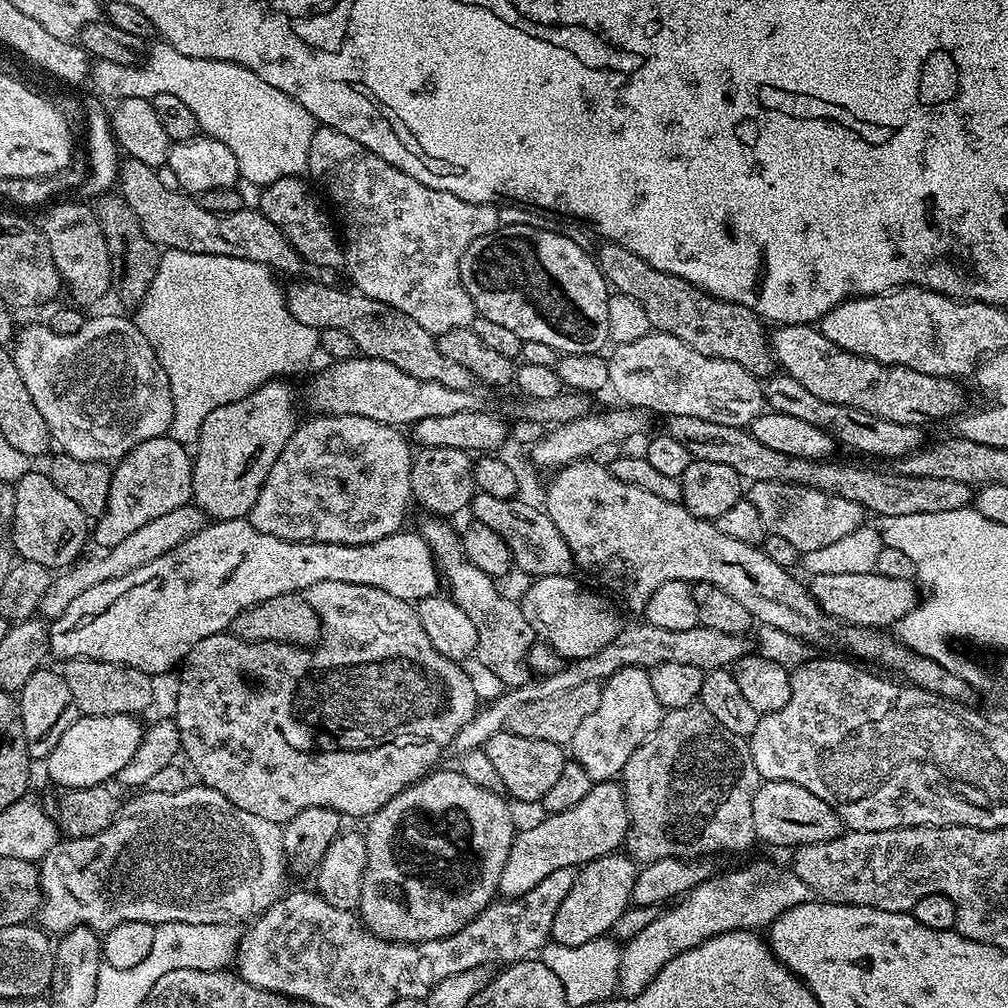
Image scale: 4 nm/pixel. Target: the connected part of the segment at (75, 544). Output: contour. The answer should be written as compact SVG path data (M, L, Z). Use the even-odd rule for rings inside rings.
M47 471L28 472L15 481L14 514L10 518L10 543L22 560L38 562L49 570L64 570L81 559L80 551L90 540L90 520L71 498L66 498L48 477Z

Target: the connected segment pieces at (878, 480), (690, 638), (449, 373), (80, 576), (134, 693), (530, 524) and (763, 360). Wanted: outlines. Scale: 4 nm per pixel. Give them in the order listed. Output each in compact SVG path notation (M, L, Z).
M669 416L666 424L666 435L678 438L678 442L690 450L694 460L722 462L722 466L730 466L730 470L734 470L744 482L786 482L838 494L842 498L850 498L850 502L858 502L865 513L872 515L873 512L876 518L902 514L942 514L969 507L974 500L973 485L950 482L950 478L914 478L894 470L883 472L880 468L863 468L860 464L832 464L823 459L791 457L758 442L747 427L735 428L693 416Z
M639 622L640 624L632 624L621 627L620 632L614 638L614 642L610 642L606 646L602 646L602 650L598 650L594 654L590 654L581 660L569 659L565 663L564 668L557 673L549 676L541 676L539 678L529 679L528 683L523 684L520 688L513 688L505 691L505 696L500 696L493 702L489 708L481 707L473 716L470 722L466 722L466 726L462 726L462 730L456 735L454 744L460 752L469 752L471 748L479 748L488 741L491 736L505 731L508 716L518 707L526 702L532 702L538 698L550 698L554 694L562 694L566 690L579 686L582 682L605 681L610 679L614 674L618 674L618 670L623 668L646 668L651 670L654 666L658 666L662 662L683 662L689 666L698 666L705 670L713 668L728 668L735 665L741 656L749 651L747 639L744 636L731 636L730 634L722 634L713 628L705 628L697 626L690 630L661 630L659 626L650 626L647 622Z
M293 279L289 283L292 285L286 288L288 309L294 318L298 318L298 322L306 322L306 326L317 330L346 330L346 334L354 338L359 355L390 362L398 366L398 370L406 370L406 374L414 374L414 378L422 378L422 382L438 382L442 386L450 386L452 390L469 390L473 387L474 377L470 370L446 358L446 354L438 350L437 337L422 330L422 326L418 326L414 318L402 314L402 310L394 310L394 306L386 306L386 302L378 302L355 290L343 292L340 288L319 284L316 280L304 279Z
M192 502L178 506L178 510L170 510L170 514L154 518L154 522L146 522L142 530L134 530L134 534L130 534L130 538L122 538L118 546L97 551L95 553L97 556L92 556L89 560L81 559L75 566L61 571L40 598L39 615L48 622L58 619L66 610L66 606L70 606L70 602L74 602L78 594L86 594L90 586L98 586L102 582L114 579L115 576L130 574L130 570L138 570L138 566L146 566L146 562L162 558L162 554L173 552L178 545L186 542L186 538L198 534L205 526L204 513Z
M81 658L63 661L62 675L66 686L70 686L72 704L80 716L136 716L152 704L153 677L140 668Z
M477 491L472 497L470 512L473 512L475 523L490 526L502 542L512 551L512 558L517 569L528 575L528 578L538 576L567 576L573 571L574 561L566 538L558 534L558 526L548 516L543 507L535 508L521 498L494 498L494 494Z
M604 242L601 245L601 248L597 247L594 252L594 259L600 267L600 273L619 295L634 298L638 302L638 306L642 306L642 310L646 310L646 318L650 318L655 331L670 334L674 338L678 338L678 342L686 342L686 346L690 346L690 350L698 350L698 354L706 354L706 358L722 358L726 362L738 362L738 366L742 366L751 376L757 378L771 377L777 371L778 365L775 356L772 355L772 345L766 328L764 332L765 321L755 312L741 304L735 304L729 300L719 300L717 296L702 291L698 286L694 286L674 274L650 266L650 262L646 262L638 254L626 250L621 244Z

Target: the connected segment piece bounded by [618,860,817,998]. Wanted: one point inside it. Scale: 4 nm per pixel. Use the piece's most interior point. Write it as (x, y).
(752, 898)

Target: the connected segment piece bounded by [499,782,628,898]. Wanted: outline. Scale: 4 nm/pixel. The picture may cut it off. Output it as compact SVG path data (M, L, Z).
M616 782L593 783L590 794L578 802L578 806L570 806L570 810L562 810L548 814L537 824L528 829L517 831L512 840L510 852L506 854L506 864L502 866L499 895L504 898L515 898L526 894L526 890L538 886L546 874L554 874L554 870L576 868L589 864L598 856L609 855L617 844L623 845L628 834L628 811L624 801L624 789Z

